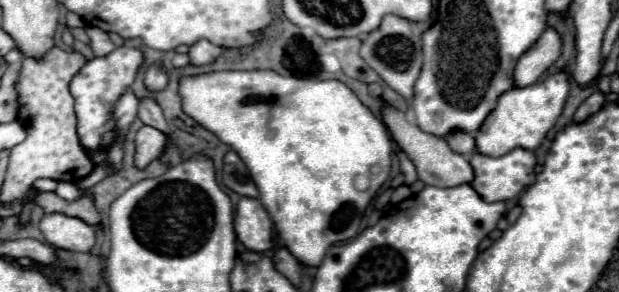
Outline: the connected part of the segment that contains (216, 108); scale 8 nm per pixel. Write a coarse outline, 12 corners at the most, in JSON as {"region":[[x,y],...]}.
{"region":[[178,78],[308,268],[358,234],[392,138],[338,80]]}

